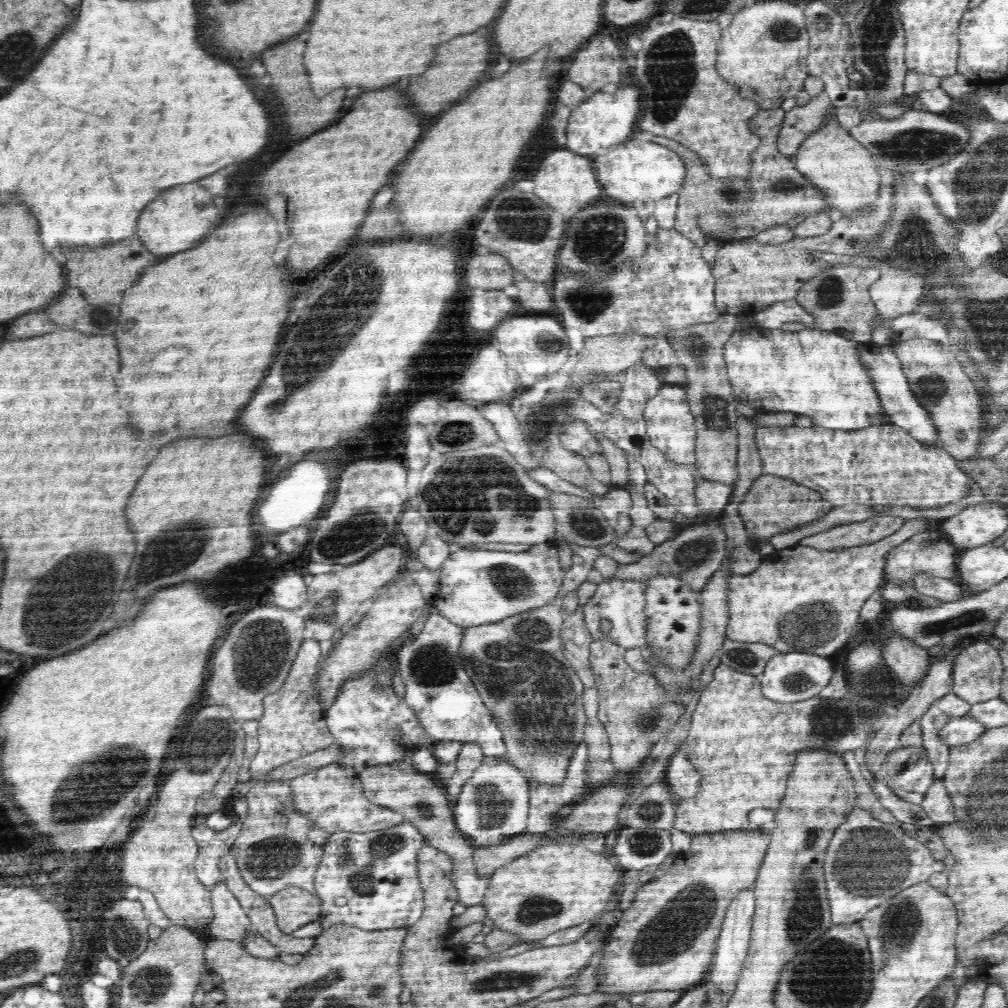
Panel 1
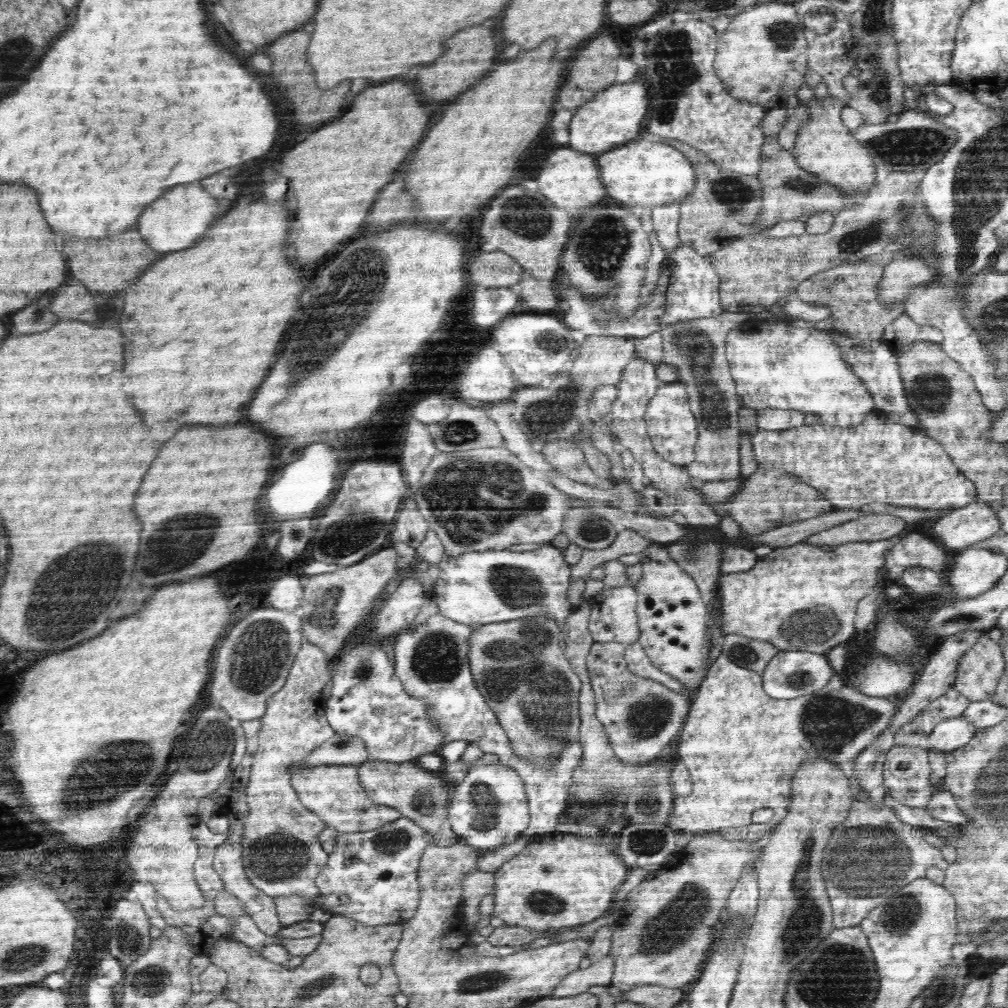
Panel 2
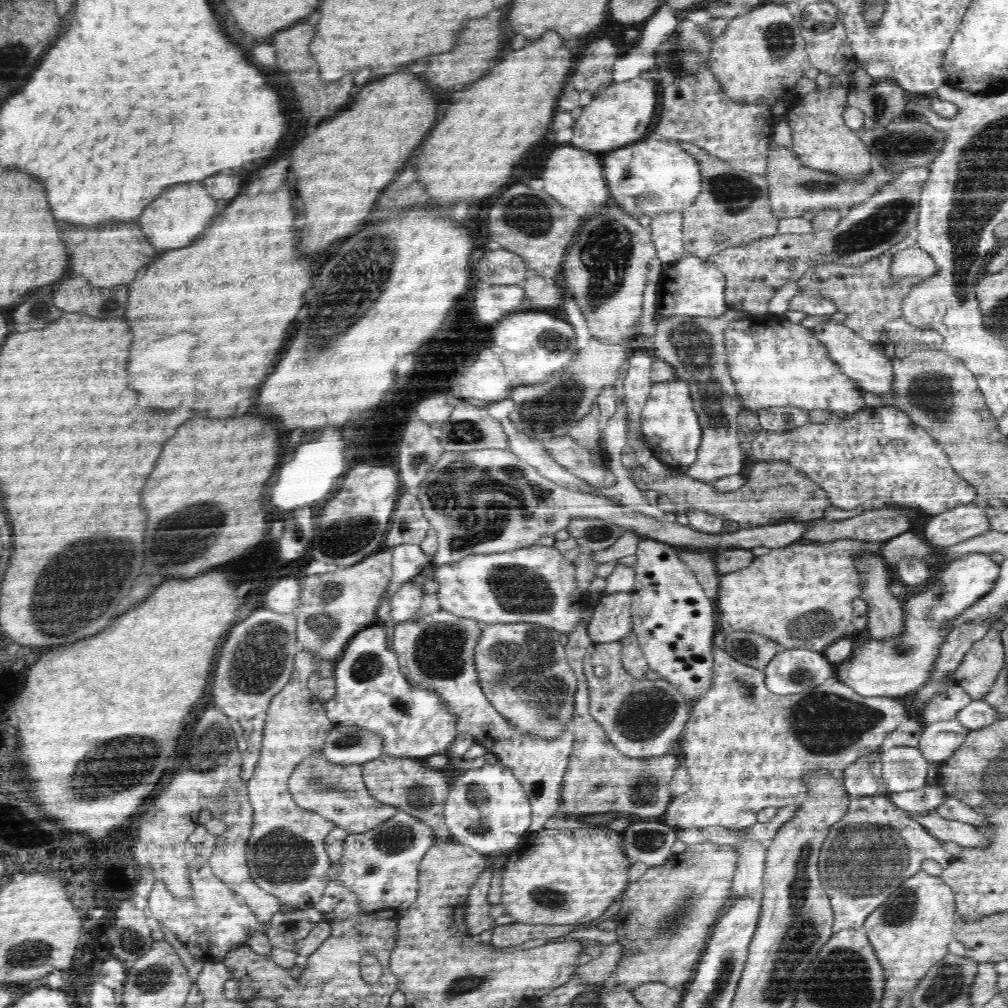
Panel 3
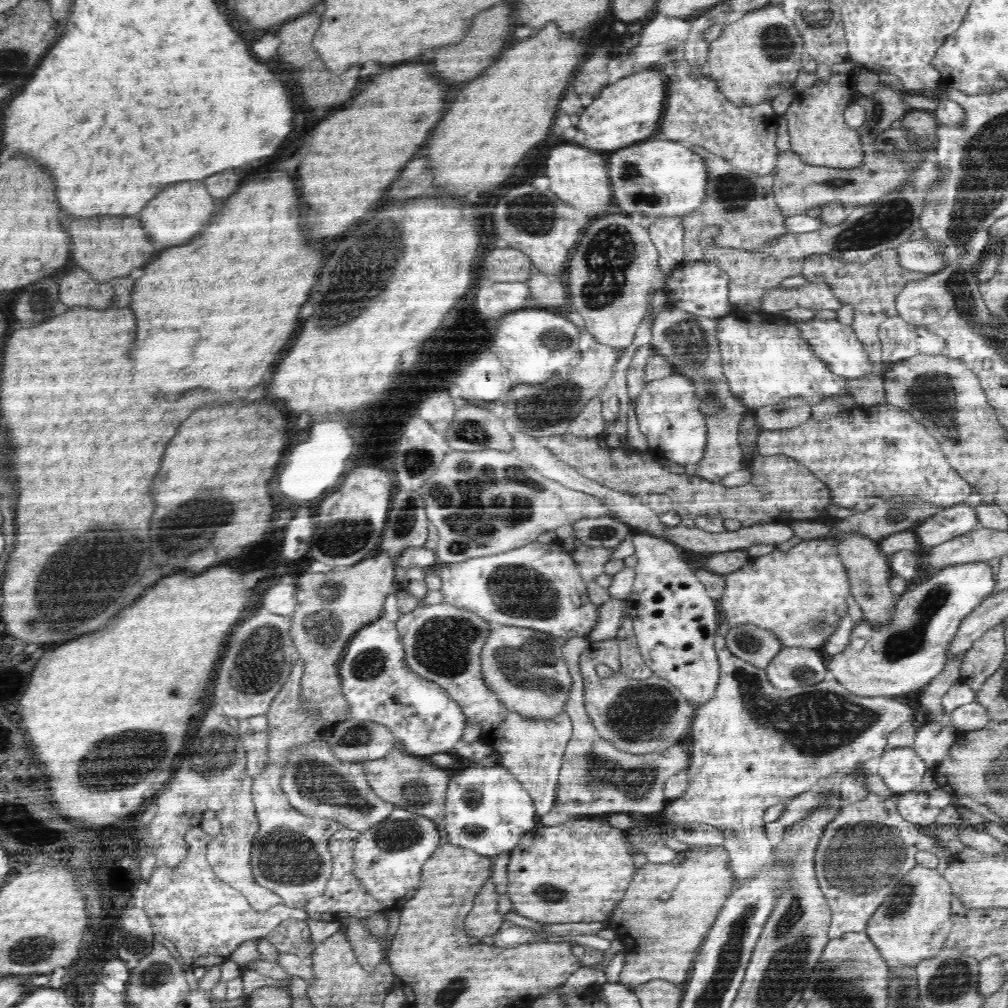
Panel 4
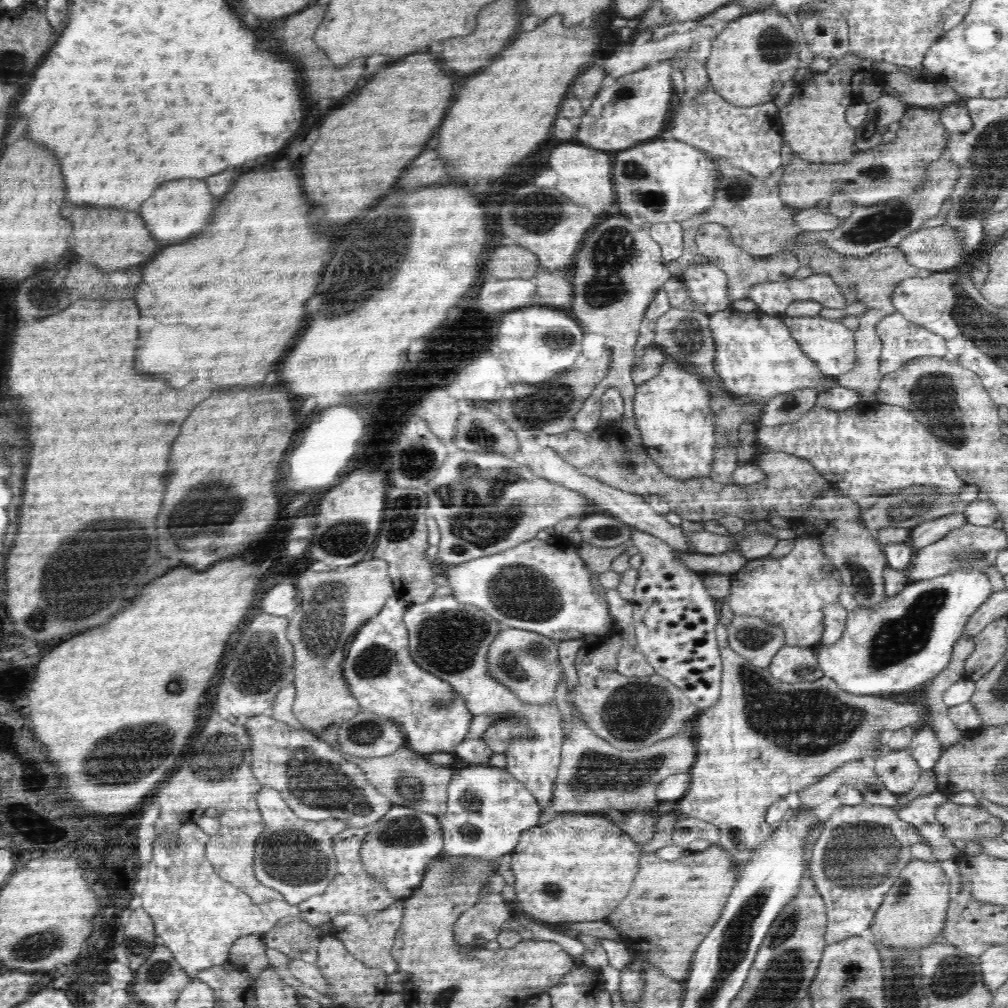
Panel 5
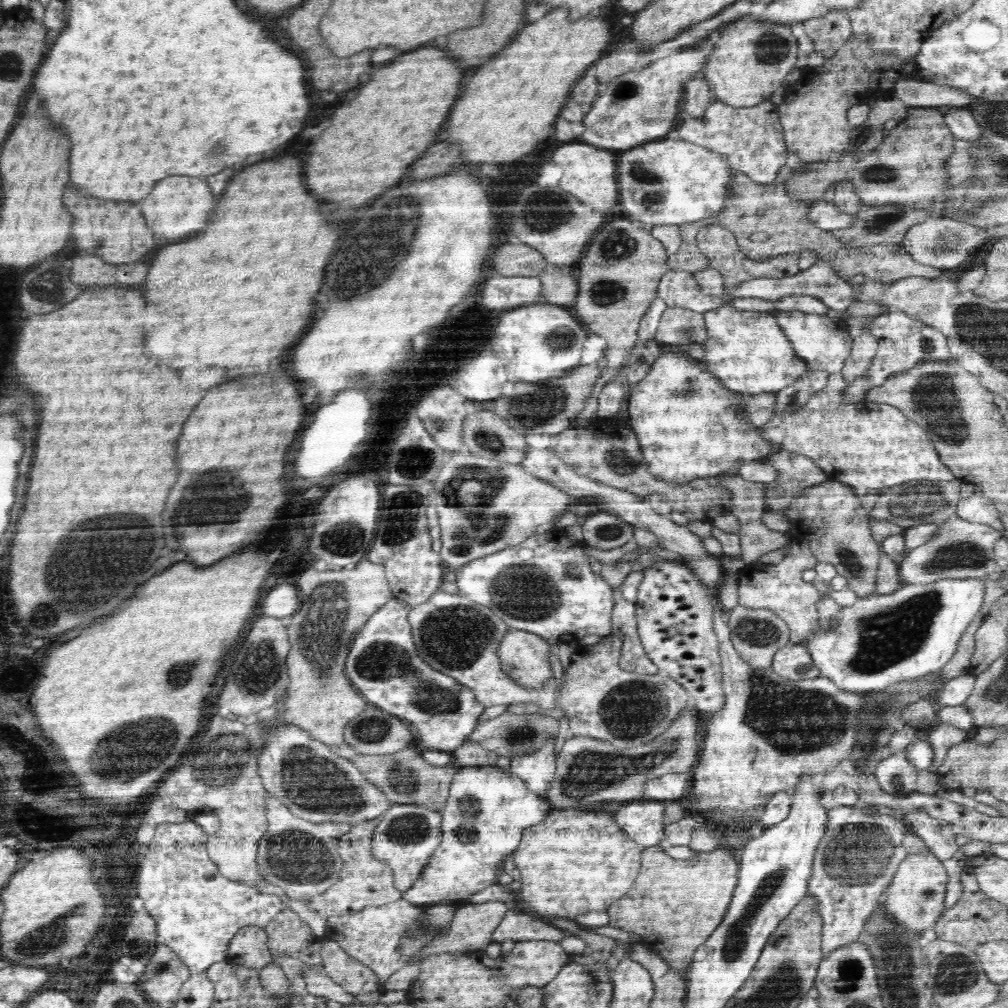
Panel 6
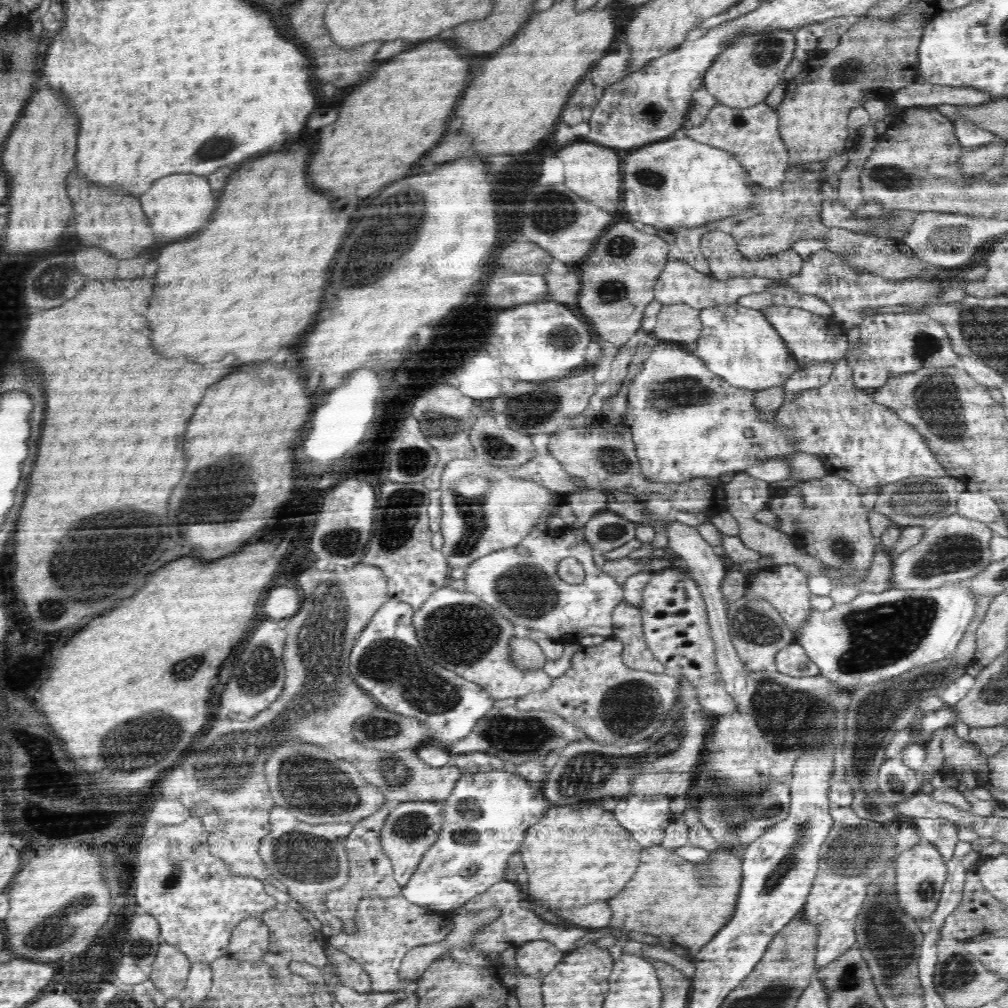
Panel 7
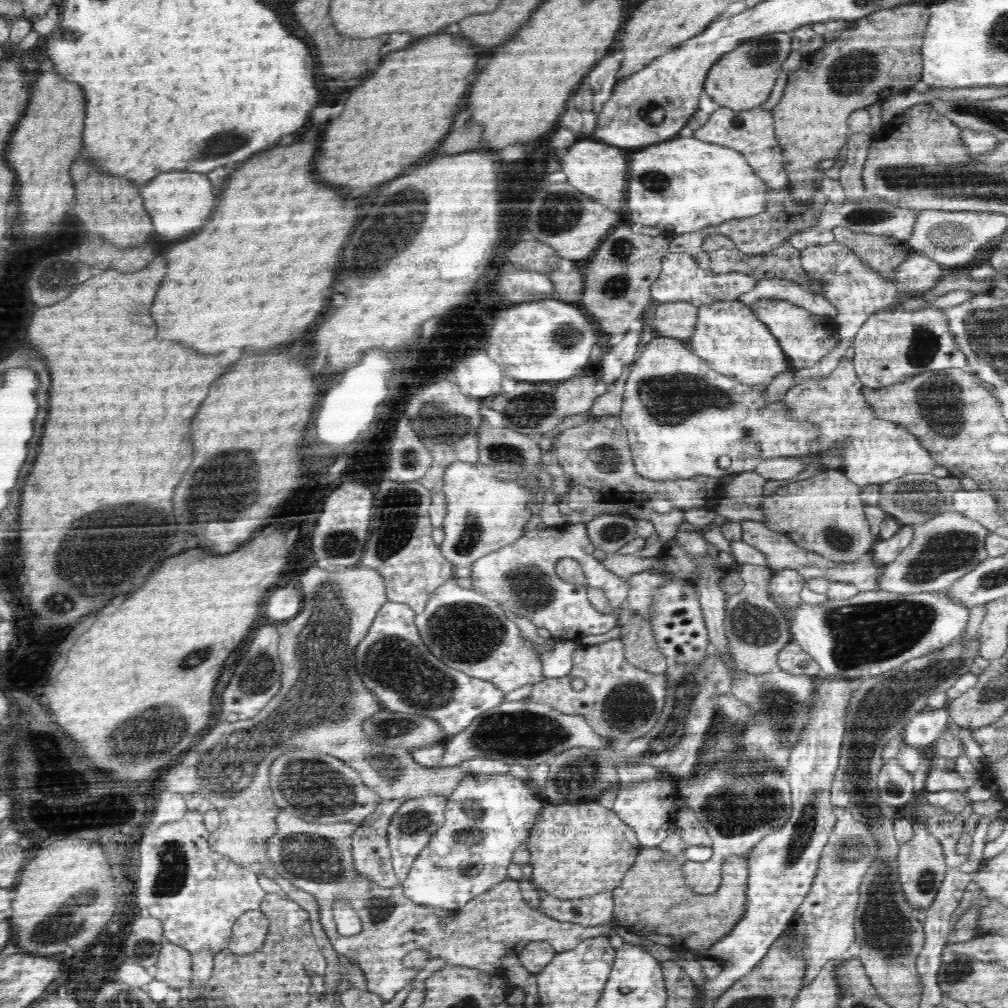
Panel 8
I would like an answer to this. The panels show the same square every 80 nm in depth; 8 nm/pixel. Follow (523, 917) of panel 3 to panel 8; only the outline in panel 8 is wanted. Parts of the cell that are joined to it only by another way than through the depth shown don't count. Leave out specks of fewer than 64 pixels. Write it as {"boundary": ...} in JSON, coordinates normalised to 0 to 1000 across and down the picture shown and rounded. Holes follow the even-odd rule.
{"boundary":[[[591,796],[585,798],[546,798],[536,806],[532,818],[525,826],[524,845],[528,867],[526,873],[531,883],[543,885],[554,893],[567,893],[593,885],[605,885],[613,881],[621,867],[629,860],[631,850],[637,841],[629,829],[629,823],[621,819],[607,803],[601,804]]]}

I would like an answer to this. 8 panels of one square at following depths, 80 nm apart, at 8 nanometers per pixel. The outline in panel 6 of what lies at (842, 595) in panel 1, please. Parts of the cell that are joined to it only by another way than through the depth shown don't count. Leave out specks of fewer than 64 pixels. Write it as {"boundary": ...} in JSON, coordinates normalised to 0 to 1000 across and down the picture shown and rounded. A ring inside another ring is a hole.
{"boundary":[[[785,537],[782,549],[773,560],[757,560],[754,557],[740,560],[732,567],[732,600],[765,605],[782,620],[784,638],[799,638],[812,627],[813,615],[810,599],[814,594],[824,592],[823,586],[812,586],[805,577],[796,574],[796,567],[808,563],[812,559],[802,537]]]}

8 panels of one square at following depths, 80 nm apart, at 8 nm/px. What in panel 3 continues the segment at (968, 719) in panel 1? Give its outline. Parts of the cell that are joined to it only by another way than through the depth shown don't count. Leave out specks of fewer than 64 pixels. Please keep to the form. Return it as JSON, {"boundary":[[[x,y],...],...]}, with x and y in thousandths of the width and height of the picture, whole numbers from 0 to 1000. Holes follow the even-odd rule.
{"boundary":[[[948,711],[923,717],[916,722],[910,741],[922,760],[935,758],[956,738],[962,725]]]}

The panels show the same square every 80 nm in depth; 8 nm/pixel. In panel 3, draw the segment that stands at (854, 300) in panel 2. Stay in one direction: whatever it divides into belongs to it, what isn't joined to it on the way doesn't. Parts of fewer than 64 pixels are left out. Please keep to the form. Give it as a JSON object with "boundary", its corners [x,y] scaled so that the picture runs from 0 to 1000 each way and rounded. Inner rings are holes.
{"boundary":[[[877,250],[854,263],[812,262],[801,268],[791,280],[793,290],[802,294],[814,292],[822,296],[829,303],[831,310],[839,312],[839,317],[835,319],[837,323],[870,345],[874,345],[873,337],[878,321],[896,314],[897,294],[903,292],[905,284],[916,279],[912,274],[893,276],[893,278],[884,276],[885,259],[886,253]]]}

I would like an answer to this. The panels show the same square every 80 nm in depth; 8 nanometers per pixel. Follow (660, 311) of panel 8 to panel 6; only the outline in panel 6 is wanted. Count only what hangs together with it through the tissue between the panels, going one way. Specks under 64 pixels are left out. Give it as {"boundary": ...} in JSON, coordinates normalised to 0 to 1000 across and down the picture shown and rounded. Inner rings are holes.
{"boundary":[[[673,304],[659,309],[649,337],[661,348],[699,360],[702,335],[697,311]]]}

